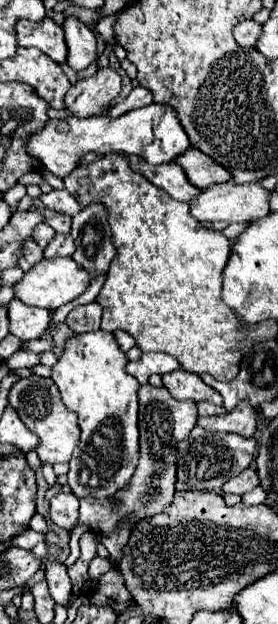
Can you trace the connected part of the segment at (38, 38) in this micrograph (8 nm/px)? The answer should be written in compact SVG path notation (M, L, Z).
M48 17L38 23L20 19L16 23L16 39L20 47L38 47L56 63L64 63L66 59L68 49L64 41L64 29Z

